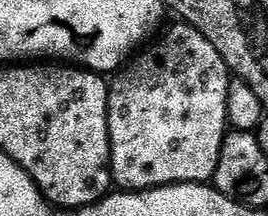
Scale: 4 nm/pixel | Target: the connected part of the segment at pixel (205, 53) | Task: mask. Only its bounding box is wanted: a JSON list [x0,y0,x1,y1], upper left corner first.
[108,24,230,192]

